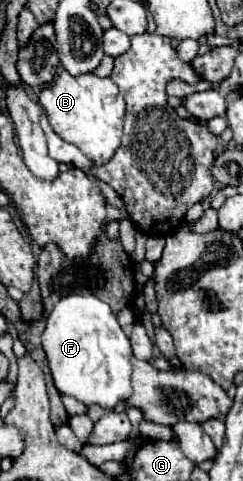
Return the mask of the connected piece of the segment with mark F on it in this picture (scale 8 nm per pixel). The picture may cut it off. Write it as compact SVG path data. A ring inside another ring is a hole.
M84 291L81 295L67 295L55 303L53 311L47 317L47 327L43 331L43 349L47 353L49 369L53 375L53 383L63 395L71 395L77 401L89 405L99 405L103 409L115 409L117 403L125 403L133 389L131 389L131 341L123 333L117 323L117 315L109 309L105 301L95 297L94 293Z

